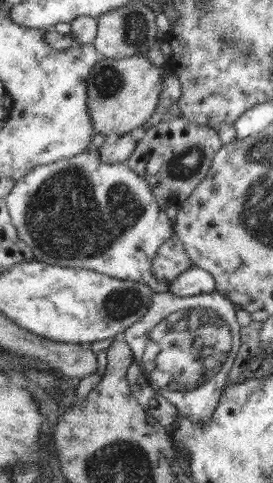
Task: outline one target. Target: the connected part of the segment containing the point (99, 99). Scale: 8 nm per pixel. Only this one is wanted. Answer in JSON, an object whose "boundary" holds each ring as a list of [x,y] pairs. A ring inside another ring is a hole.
{"boundary":[[[145,55],[121,59],[102,57],[87,78],[87,109],[96,133],[123,135],[142,130],[142,125],[153,116],[162,84],[162,69],[151,64]]]}

